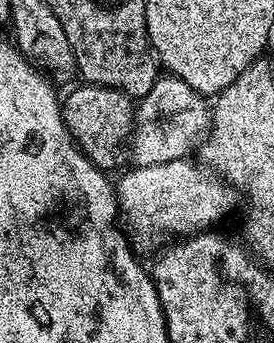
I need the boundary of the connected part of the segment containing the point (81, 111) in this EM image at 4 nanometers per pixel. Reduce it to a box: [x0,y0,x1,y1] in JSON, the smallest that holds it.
[63,85,135,172]

